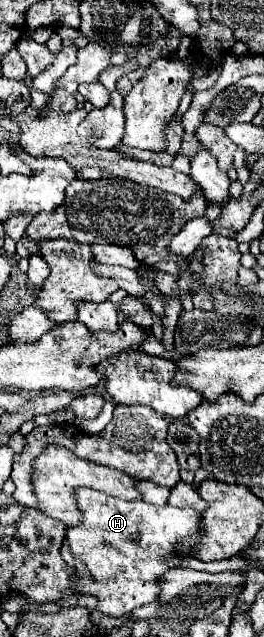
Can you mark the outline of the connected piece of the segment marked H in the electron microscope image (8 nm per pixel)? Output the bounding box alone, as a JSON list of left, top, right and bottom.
[61,488,201,618]

